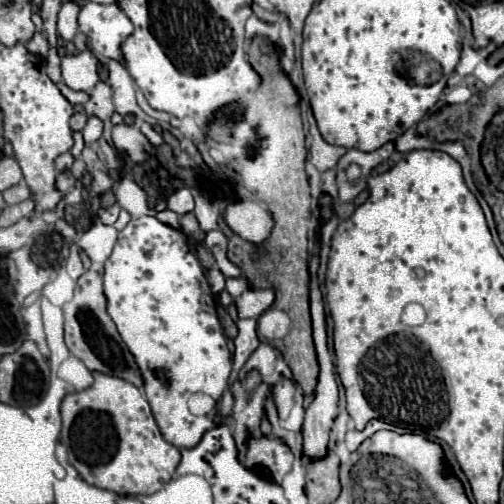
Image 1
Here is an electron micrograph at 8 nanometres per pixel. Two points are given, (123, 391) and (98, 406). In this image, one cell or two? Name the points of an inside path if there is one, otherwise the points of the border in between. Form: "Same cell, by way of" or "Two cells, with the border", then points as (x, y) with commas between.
Same cell, by way of (107, 393)

